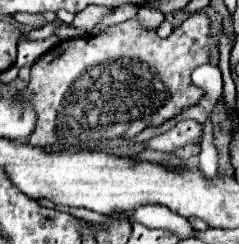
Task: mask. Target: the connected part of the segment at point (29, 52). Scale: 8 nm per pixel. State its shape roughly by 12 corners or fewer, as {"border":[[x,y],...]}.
{"border":[[58,35],[18,45],[16,65],[32,65],[60,43]]}

